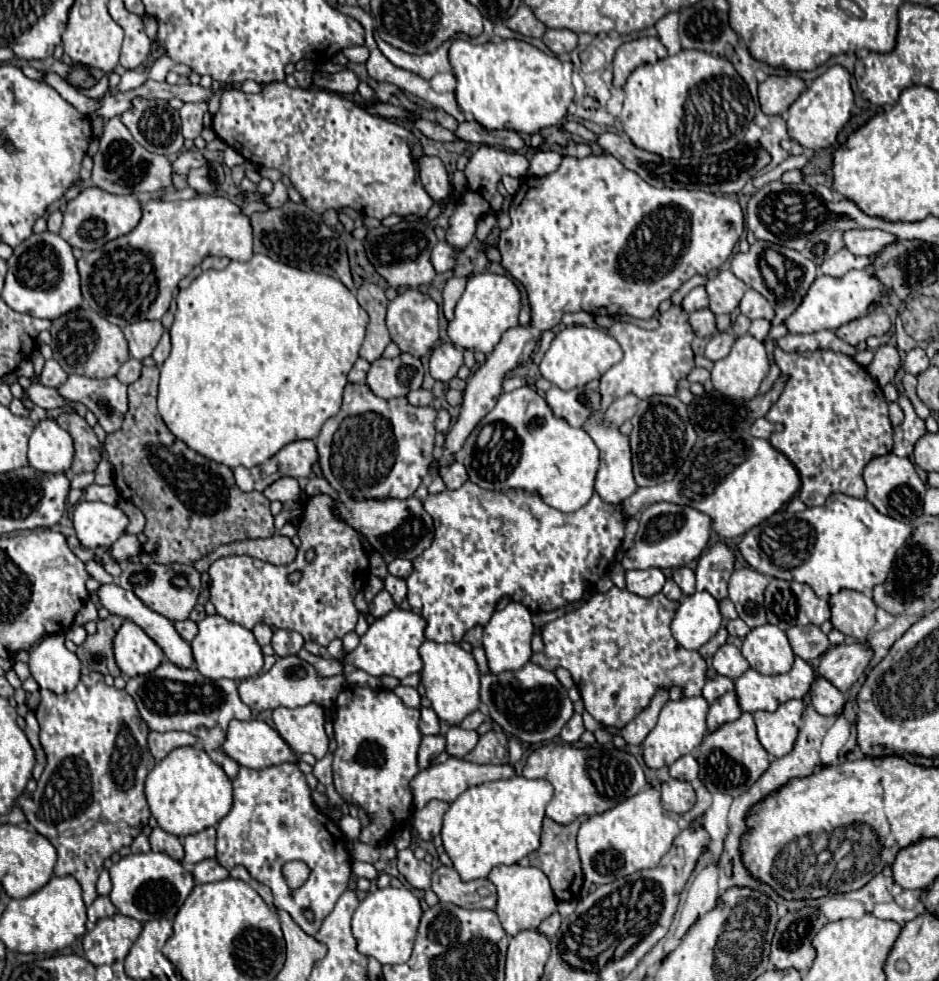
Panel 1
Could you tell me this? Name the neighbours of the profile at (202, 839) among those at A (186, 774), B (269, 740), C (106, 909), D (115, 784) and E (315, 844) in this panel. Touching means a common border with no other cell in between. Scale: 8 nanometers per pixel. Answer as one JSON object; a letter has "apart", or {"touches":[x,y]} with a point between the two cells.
{"A":{"touches":[198,832]},"B":"apart","C":"apart","D":"apart","E":{"touches":[215,842]}}

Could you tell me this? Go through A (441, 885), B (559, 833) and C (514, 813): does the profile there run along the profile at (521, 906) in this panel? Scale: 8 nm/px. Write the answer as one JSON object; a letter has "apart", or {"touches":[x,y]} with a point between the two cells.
{"A":{"touches":[496,891]},"B":{"touches":[546,878]},"C":{"touches":[501,864]}}

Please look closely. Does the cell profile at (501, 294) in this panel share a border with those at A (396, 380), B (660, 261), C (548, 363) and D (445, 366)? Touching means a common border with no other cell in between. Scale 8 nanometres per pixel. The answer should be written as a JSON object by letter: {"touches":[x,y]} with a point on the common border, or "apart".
{"A":"apart","B":{"touches":[501,338]},"C":"apart","D":{"touches":[456,345]}}

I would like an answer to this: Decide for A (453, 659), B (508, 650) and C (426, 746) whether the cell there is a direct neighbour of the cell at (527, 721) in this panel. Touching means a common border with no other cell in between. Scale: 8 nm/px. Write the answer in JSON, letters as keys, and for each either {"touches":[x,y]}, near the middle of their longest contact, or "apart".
{"A":{"touches":[479,691]},"B":{"touches":[508,670]},"C":"apart"}

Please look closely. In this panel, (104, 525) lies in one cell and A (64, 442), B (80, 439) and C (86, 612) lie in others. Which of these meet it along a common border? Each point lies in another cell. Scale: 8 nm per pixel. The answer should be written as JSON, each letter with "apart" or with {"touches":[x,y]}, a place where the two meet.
{"A":"apart","B":"apart","C":"apart"}

